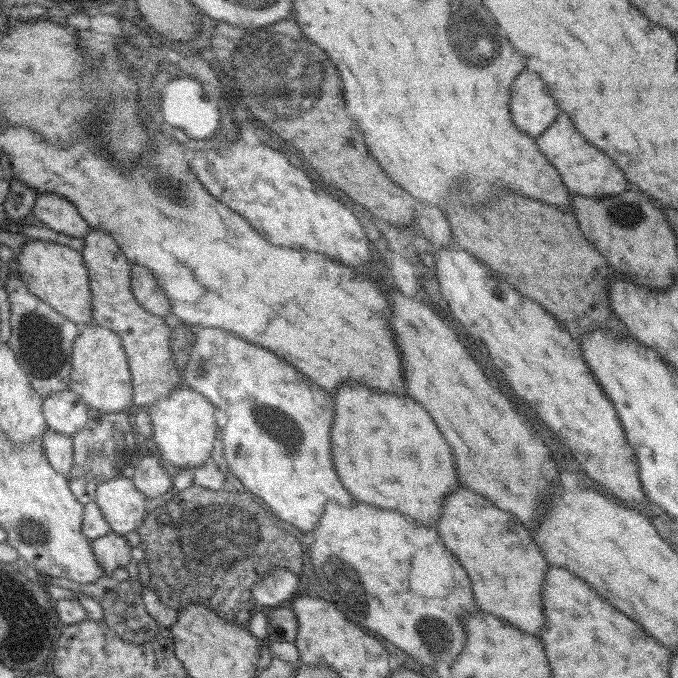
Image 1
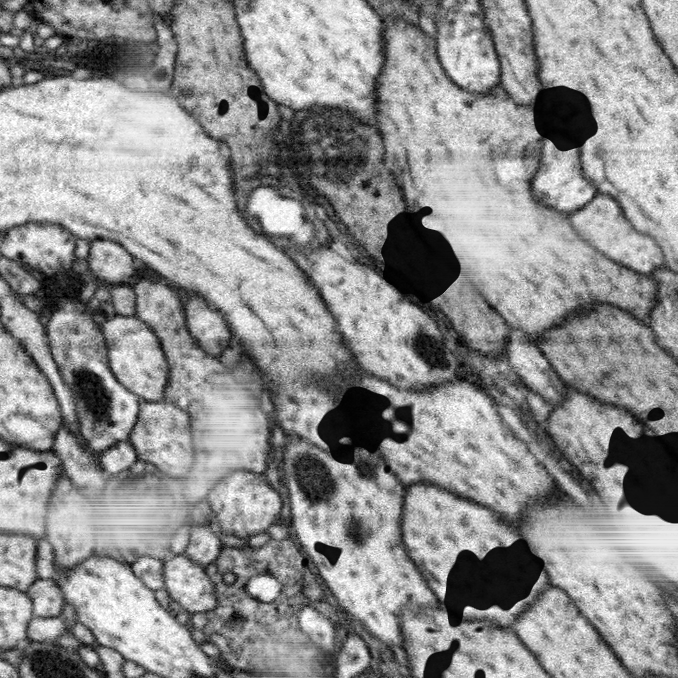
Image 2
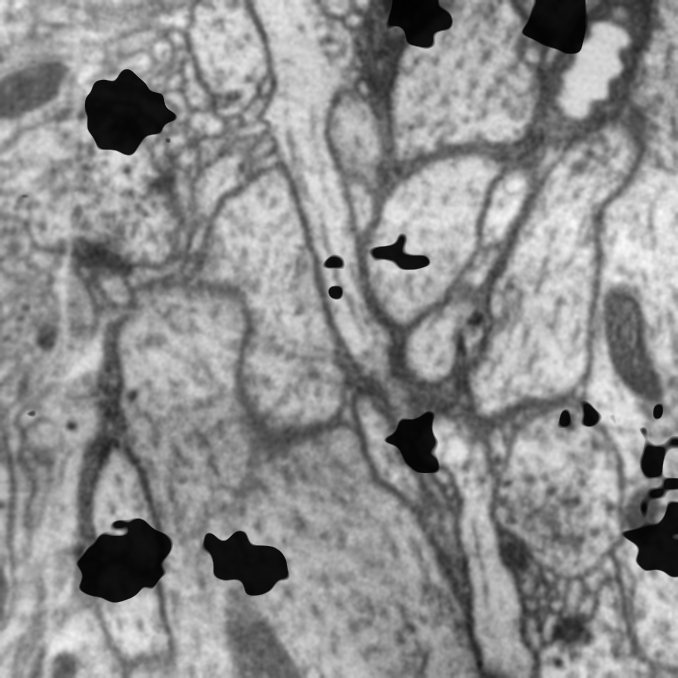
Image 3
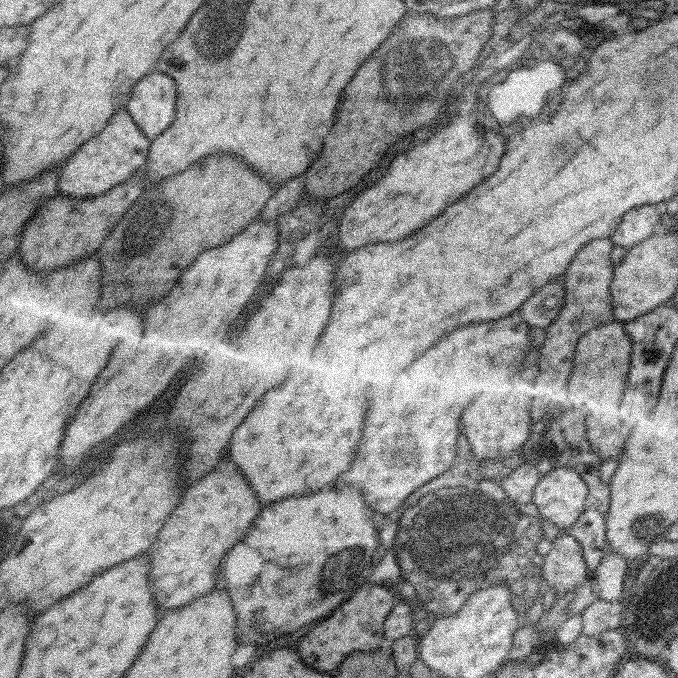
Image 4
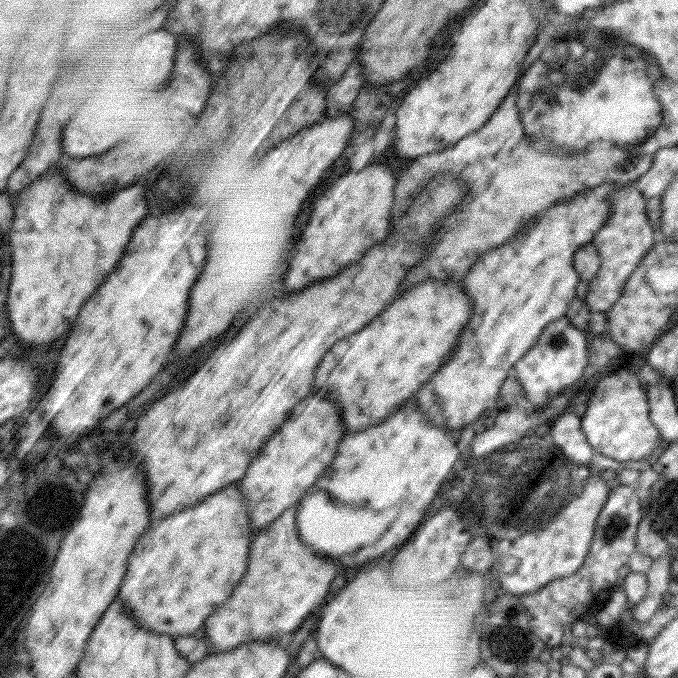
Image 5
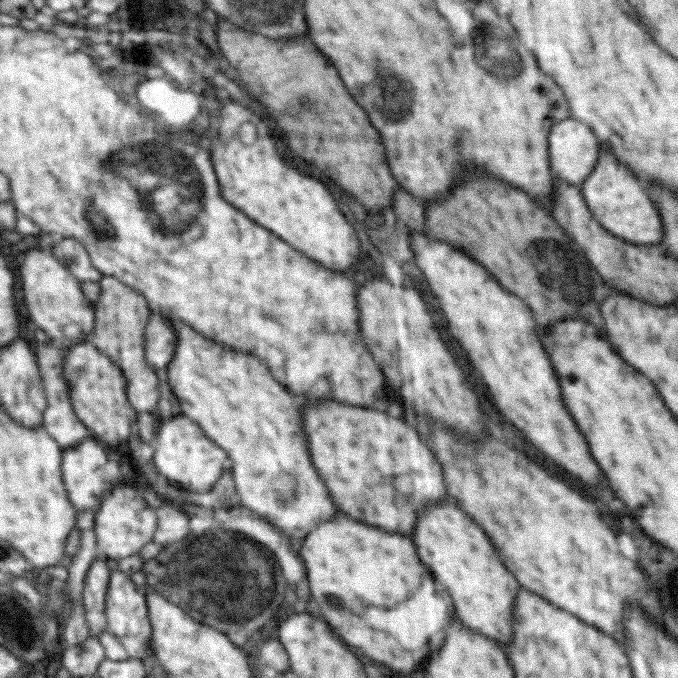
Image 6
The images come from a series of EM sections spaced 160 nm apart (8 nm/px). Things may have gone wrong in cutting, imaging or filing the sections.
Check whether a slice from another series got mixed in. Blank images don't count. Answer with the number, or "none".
3

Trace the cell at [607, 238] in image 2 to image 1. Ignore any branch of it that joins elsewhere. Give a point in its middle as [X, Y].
[584, 170]

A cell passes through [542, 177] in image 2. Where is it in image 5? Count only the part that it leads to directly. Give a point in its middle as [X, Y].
[150, 59]

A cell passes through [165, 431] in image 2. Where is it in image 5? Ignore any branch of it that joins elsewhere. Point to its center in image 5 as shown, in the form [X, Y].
[649, 295]

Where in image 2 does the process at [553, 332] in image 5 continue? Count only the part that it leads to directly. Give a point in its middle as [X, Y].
[246, 506]

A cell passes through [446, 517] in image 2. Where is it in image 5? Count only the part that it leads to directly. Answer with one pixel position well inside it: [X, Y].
[393, 358]

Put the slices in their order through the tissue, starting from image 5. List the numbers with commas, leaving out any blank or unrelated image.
5, 6, 4, 1, 2

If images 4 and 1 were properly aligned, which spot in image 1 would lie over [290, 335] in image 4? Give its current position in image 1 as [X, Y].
[402, 330]

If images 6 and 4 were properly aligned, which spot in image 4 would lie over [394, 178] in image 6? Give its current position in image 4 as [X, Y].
[325, 136]

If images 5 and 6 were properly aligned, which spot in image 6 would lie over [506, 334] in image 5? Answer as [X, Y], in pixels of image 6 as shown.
[233, 426]

